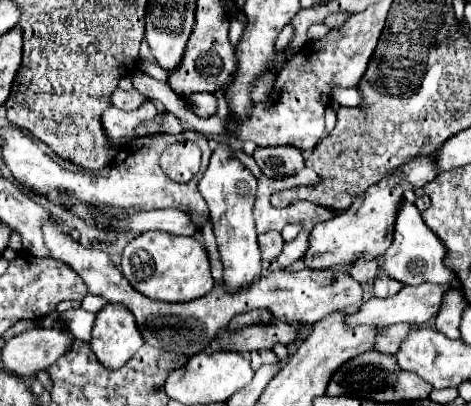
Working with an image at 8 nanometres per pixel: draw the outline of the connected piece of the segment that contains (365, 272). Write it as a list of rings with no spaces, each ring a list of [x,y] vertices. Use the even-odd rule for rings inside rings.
[[[359,258],[357,262],[353,262],[349,266],[349,274],[359,284],[365,284],[365,282],[375,280],[377,278],[377,270],[379,270],[379,260],[363,260],[363,258]]]

